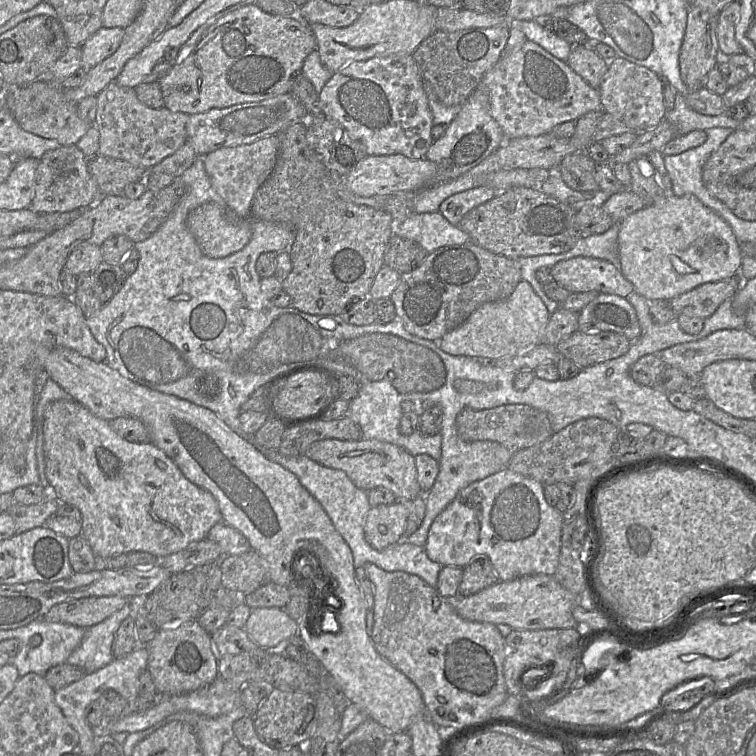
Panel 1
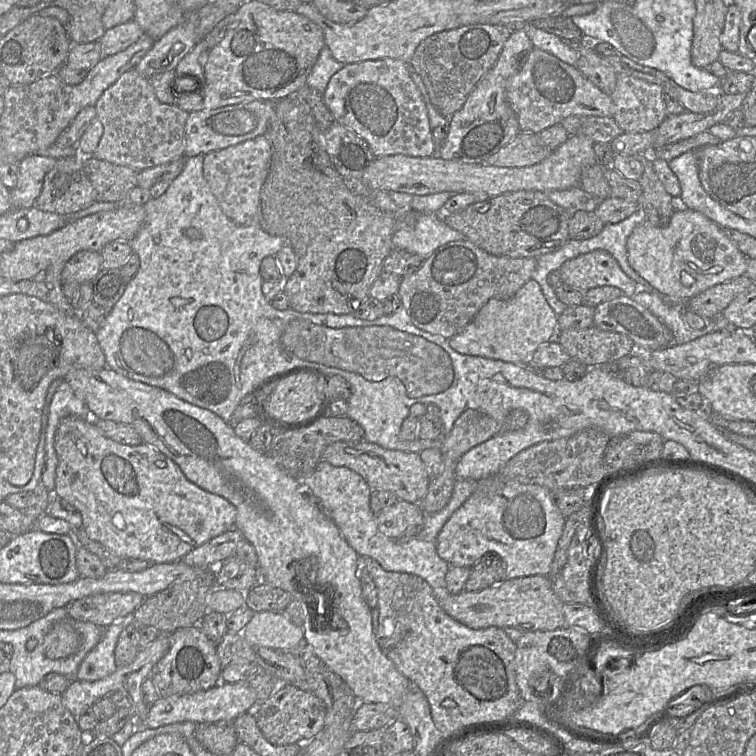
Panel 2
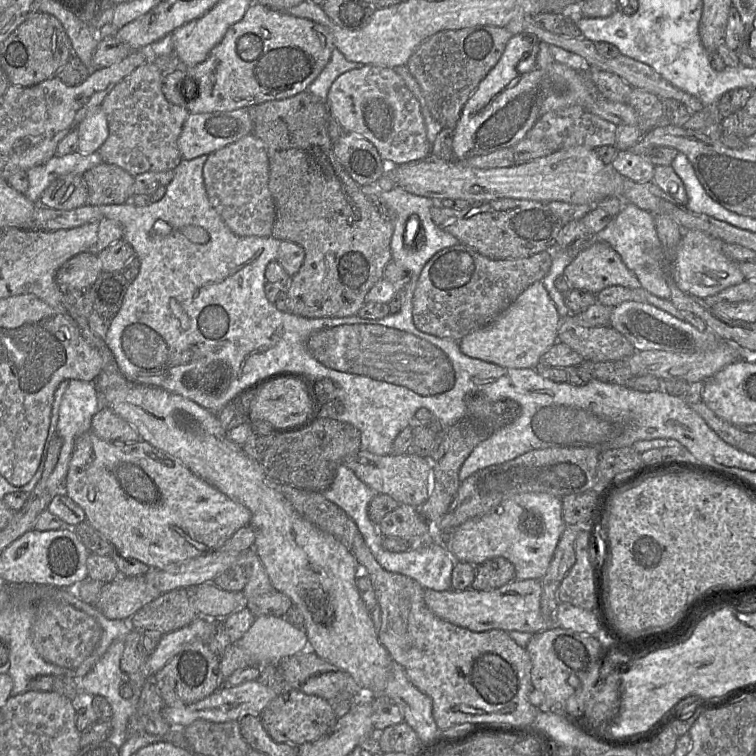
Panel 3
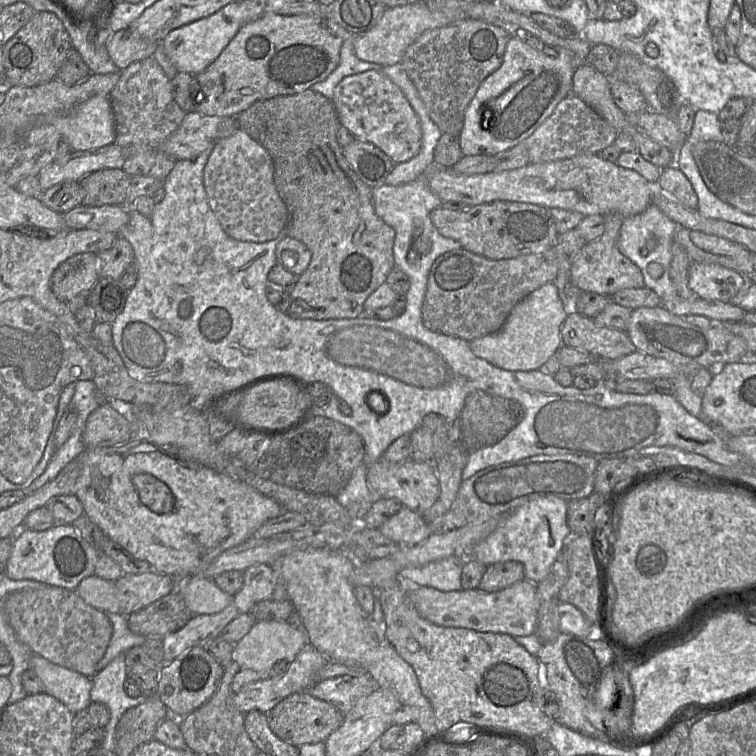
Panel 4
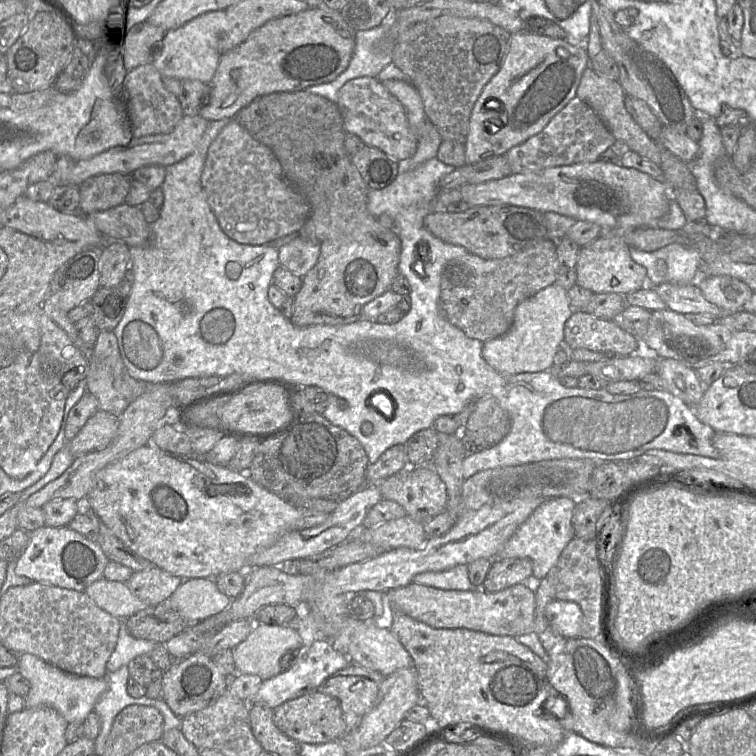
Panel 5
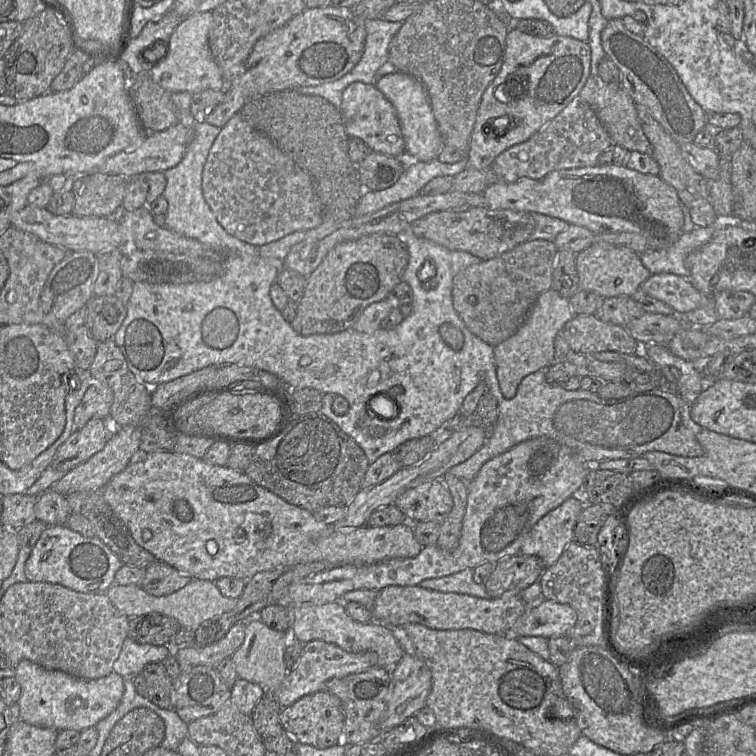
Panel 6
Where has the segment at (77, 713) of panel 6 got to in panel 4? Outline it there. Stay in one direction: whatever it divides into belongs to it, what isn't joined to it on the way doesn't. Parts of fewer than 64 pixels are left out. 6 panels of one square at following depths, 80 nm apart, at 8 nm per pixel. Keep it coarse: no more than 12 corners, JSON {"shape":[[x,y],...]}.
{"shape":[[32,654],[44,693],[74,714],[91,703],[91,677]]}

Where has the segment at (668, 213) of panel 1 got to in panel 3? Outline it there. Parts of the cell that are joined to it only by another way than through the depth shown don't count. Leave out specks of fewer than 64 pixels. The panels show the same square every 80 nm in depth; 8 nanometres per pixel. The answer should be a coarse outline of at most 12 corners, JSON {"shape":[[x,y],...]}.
{"shape":[[683,231],[670,271],[705,299],[745,280],[721,239]]}

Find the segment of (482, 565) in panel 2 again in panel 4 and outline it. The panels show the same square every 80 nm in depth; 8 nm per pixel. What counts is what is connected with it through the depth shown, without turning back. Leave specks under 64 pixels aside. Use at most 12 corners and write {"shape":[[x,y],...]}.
{"shape":[[515,561],[486,567],[478,590],[497,592],[524,580]]}

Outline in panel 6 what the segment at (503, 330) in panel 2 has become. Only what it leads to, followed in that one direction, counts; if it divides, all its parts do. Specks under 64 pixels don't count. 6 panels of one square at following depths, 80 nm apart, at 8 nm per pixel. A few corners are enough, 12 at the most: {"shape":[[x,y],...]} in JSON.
{"shape":[[551,288],[518,331],[494,347],[505,398],[556,362],[555,337],[574,316]]}

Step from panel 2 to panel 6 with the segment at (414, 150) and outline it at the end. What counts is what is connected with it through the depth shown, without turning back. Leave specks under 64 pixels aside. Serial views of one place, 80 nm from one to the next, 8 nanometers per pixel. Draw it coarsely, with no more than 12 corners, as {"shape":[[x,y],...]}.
{"shape":[[375,85],[342,93],[349,137],[408,160],[396,110]]}

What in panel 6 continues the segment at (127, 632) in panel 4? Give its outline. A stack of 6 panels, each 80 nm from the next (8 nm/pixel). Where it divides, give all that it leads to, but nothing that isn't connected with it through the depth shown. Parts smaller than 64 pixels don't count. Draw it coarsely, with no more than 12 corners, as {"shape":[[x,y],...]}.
{"shape":[[126,637],[112,671],[135,677],[174,650]]}

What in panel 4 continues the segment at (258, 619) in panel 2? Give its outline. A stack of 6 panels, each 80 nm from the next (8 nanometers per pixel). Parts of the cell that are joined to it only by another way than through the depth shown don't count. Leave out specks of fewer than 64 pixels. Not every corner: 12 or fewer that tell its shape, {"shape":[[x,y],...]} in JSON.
{"shape":[[257,621],[234,646],[241,669],[267,675],[308,643],[288,621]]}

